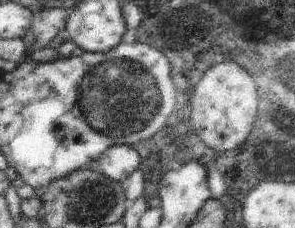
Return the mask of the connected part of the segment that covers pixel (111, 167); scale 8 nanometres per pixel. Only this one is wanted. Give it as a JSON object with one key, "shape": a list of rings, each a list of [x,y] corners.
{"shape":[[[115,145],[108,148],[98,159],[99,173],[111,180],[122,182],[140,167],[140,154],[130,146]]]}

